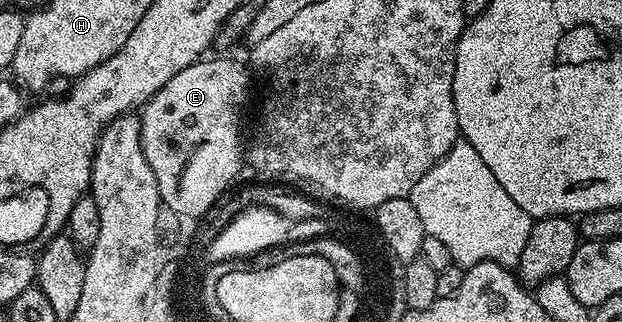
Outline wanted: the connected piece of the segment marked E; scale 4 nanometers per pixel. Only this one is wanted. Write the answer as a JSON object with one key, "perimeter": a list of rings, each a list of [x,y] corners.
{"perimeter":[[[229,56],[217,57],[221,58],[213,58],[210,62],[205,62],[206,60],[192,62],[190,66],[179,72],[179,76],[171,76],[171,80],[167,80],[165,87],[145,103],[139,114],[141,119],[141,150],[147,156],[147,164],[151,164],[151,172],[155,172],[155,180],[162,203],[171,208],[172,212],[182,214],[188,220],[195,220],[200,214],[207,213],[216,204],[217,197],[236,180],[237,173],[241,170],[241,162],[243,166],[243,138],[241,142],[240,136],[237,135],[237,110],[241,110],[245,106],[245,97],[249,94],[250,71],[248,69],[245,71],[239,63],[232,62]]]}

